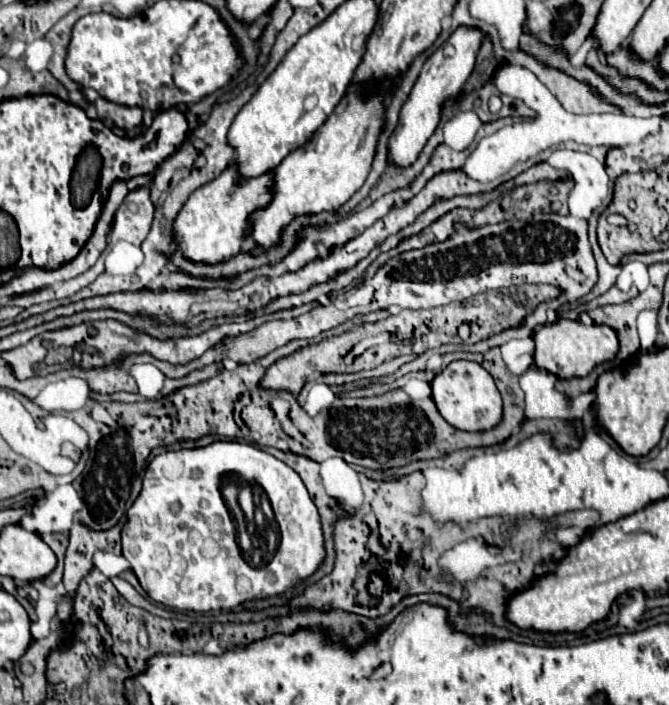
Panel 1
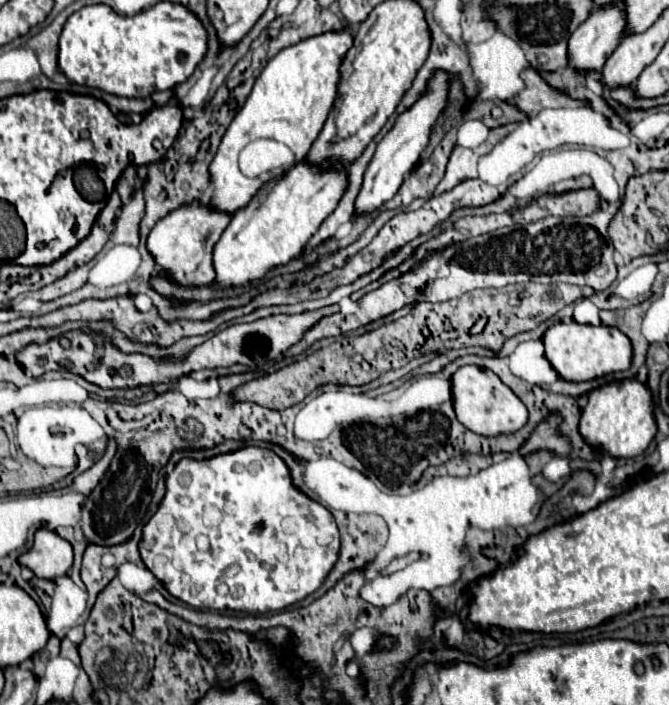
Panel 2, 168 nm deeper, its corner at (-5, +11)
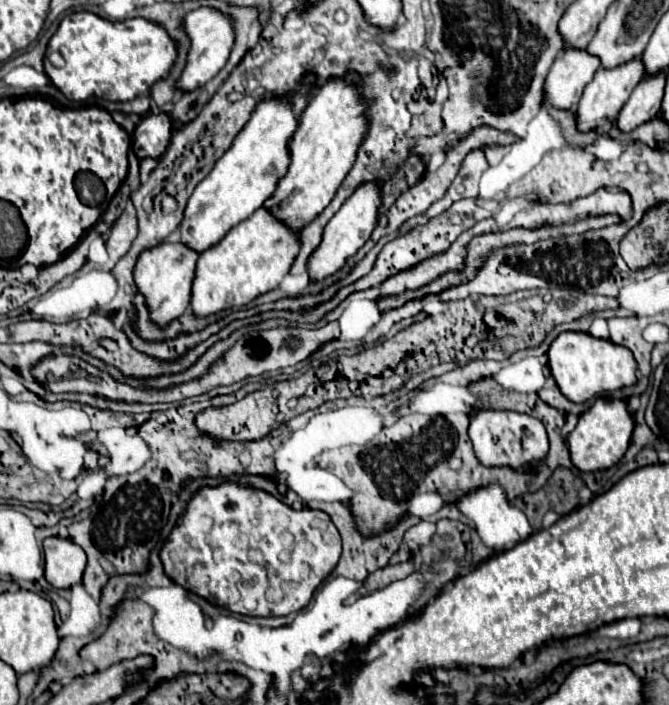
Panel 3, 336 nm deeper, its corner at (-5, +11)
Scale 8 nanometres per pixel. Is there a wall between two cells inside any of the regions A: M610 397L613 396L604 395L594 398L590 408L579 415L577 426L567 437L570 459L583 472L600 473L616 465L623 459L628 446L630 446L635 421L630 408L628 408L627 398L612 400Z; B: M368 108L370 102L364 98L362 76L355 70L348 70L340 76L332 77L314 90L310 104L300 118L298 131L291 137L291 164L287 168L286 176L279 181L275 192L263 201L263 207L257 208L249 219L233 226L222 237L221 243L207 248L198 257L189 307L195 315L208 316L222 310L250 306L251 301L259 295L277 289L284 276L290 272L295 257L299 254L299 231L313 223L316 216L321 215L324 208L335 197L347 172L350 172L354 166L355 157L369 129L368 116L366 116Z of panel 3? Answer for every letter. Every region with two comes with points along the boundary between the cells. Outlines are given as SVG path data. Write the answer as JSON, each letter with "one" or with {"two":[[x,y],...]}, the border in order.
{"A":"one","B":{"two":[[263,207],[289,229],[298,231]]}}

